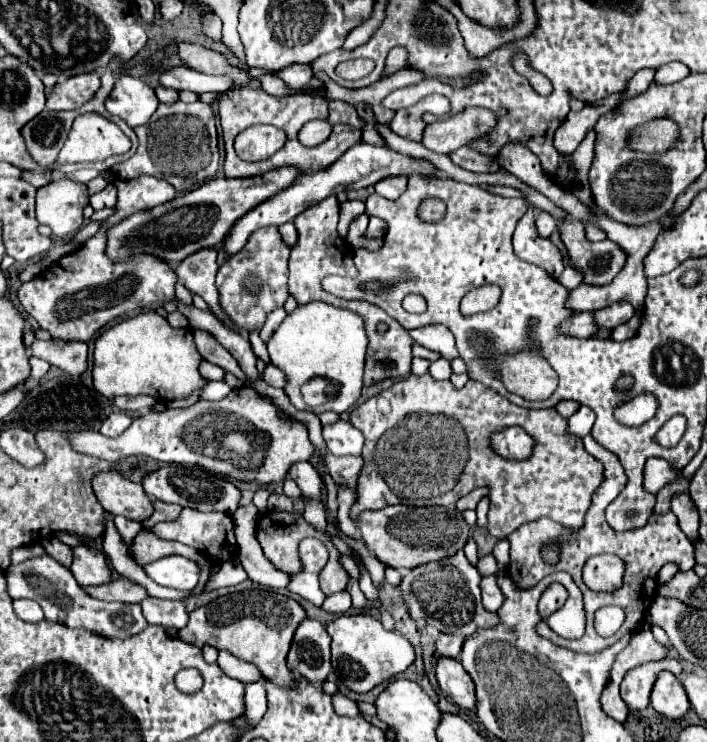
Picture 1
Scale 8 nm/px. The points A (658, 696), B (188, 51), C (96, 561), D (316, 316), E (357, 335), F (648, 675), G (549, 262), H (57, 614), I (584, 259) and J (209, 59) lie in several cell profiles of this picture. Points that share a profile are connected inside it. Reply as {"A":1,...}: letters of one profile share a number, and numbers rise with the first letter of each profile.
{"A":1,"B":2,"C":3,"D":4,"E":4,"F":5,"G":6,"H":7,"I":8,"J":2}

